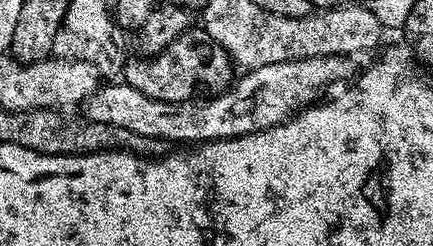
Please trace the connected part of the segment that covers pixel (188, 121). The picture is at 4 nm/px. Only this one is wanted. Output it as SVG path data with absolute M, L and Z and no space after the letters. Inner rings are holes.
M343 55L279 61L275 65L263 65L246 70L242 74L245 76L242 79L240 76L226 91L218 91L215 95L194 97L178 103L155 101L155 97L147 97L147 93L139 93L139 89L135 89L129 83L118 81L118 83L111 84L110 87L98 86L97 90L85 100L83 104L84 118L90 123L119 125L119 129L131 129L131 133L139 133L143 137L163 139L169 145L173 145L173 143L200 145L212 143L215 139L237 139L241 135L253 135L257 131L266 131L275 125L287 122L298 111L310 106L320 96L317 94L321 90L324 92L342 81L352 80L355 75L353 63L352 58Z

